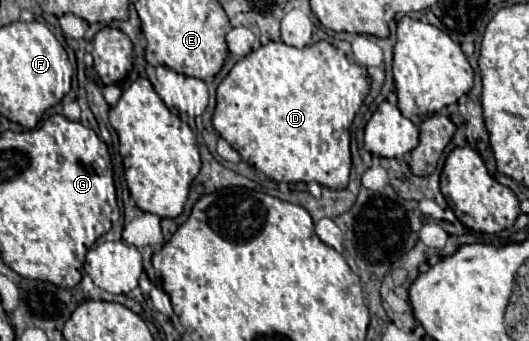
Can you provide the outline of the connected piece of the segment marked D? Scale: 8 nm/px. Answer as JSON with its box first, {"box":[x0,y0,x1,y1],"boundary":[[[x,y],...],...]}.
{"box":[212,41,370,189],"boundary":[[[270,41],[266,45],[262,45],[260,49],[252,51],[250,55],[242,57],[232,69],[230,73],[226,75],[226,79],[218,85],[218,91],[216,91],[216,109],[214,109],[214,115],[212,115],[212,127],[220,133],[222,139],[226,139],[230,143],[232,149],[236,149],[240,153],[240,157],[250,163],[256,171],[264,173],[266,177],[274,179],[274,181],[304,181],[304,183],[310,183],[310,181],[316,181],[320,183],[322,187],[328,187],[328,189],[346,189],[348,187],[348,179],[350,179],[350,167],[352,167],[352,161],[350,161],[350,125],[352,125],[352,119],[354,115],[358,113],[364,97],[368,95],[368,89],[370,89],[370,77],[368,77],[368,71],[366,67],[362,65],[356,65],[356,63],[350,63],[344,55],[338,53],[338,49],[326,41],[318,41],[314,45],[306,45],[302,49],[296,49],[296,47],[290,47],[282,41]]]}

